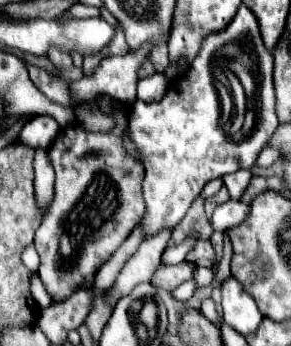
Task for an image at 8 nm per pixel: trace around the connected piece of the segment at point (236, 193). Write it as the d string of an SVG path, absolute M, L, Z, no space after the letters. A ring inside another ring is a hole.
M239 169L237 173L225 175L225 177L223 177L223 183L225 183L227 191L229 191L229 197L231 197L231 199L239 199L239 197L243 195L249 179L251 179L251 169L249 169L249 171Z

